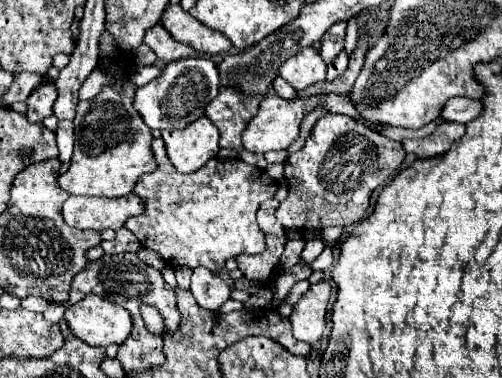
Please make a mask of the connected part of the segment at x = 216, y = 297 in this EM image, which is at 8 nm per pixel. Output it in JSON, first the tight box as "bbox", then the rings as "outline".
{"bbox":[190,267,232,311],"outline":[[[196,267],[192,275],[190,291],[194,293],[200,307],[216,311],[230,299],[232,287],[228,285],[228,281],[222,275],[212,273],[204,267]]]}

